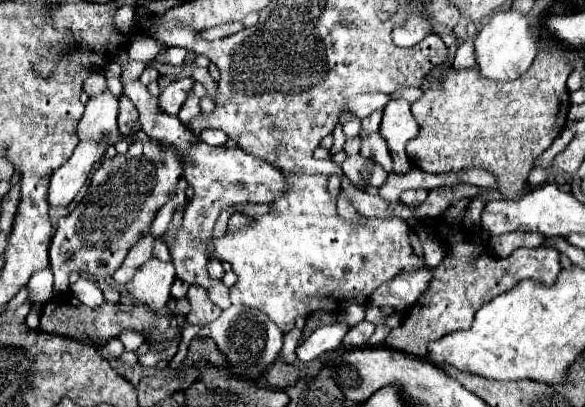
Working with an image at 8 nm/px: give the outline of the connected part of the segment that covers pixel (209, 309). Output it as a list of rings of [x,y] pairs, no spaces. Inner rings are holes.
[[[190,286],[186,300],[190,302],[190,312],[186,314],[186,324],[210,324],[222,314],[222,310],[210,302],[210,298],[202,286]]]

